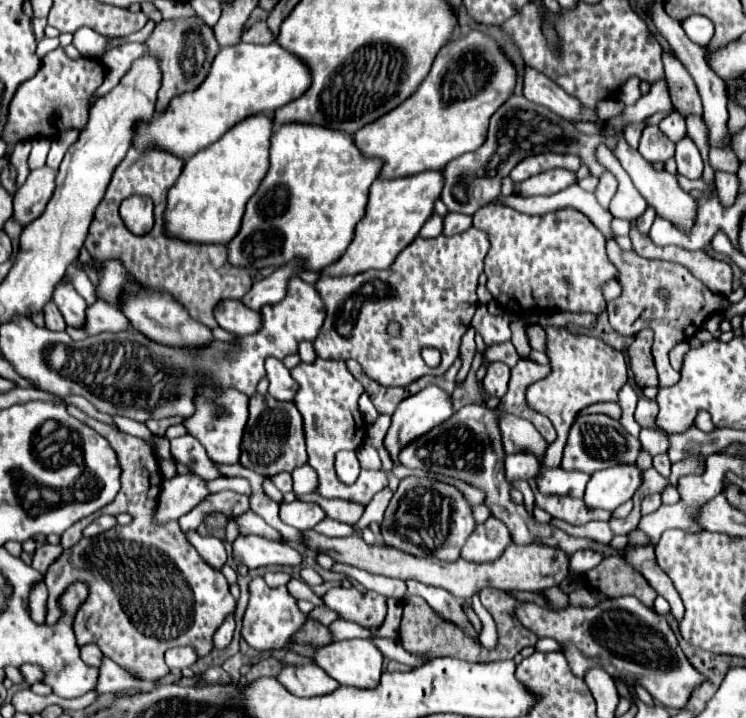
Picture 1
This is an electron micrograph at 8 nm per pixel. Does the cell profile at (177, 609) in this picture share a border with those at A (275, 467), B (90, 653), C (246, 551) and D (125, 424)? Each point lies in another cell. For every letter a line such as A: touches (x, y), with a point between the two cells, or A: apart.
A: apart
B: touches (96, 645)
C: apart
D: touches (136, 436)

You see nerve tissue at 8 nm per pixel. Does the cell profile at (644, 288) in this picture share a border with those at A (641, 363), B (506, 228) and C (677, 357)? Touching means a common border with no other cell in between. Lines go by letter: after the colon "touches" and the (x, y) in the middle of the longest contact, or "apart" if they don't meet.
A: touches (651, 351)
B: touches (609, 261)
C: touches (669, 353)

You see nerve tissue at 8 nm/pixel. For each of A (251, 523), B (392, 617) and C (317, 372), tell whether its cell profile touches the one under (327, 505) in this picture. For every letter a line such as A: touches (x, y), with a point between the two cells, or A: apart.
A: apart
B: apart
C: touches (340, 499)

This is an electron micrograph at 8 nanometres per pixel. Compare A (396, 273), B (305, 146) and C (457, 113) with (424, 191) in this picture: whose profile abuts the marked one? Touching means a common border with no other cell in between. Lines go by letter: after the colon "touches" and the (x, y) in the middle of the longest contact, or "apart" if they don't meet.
A: touches (373, 268)
B: touches (355, 227)
C: touches (410, 174)

